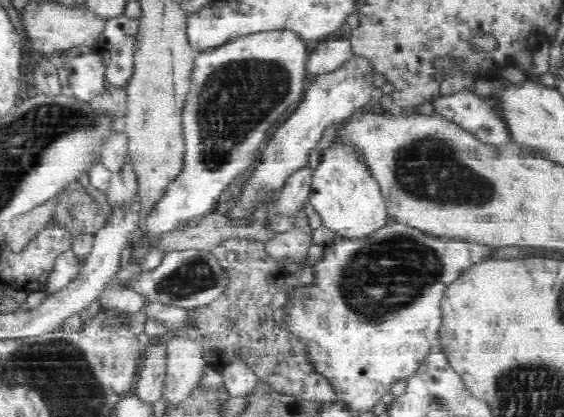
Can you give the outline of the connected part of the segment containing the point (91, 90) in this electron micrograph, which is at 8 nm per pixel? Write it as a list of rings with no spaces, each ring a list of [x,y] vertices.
[[[95,52],[81,53],[69,62],[69,89],[75,98],[91,102],[105,89],[105,66]]]

